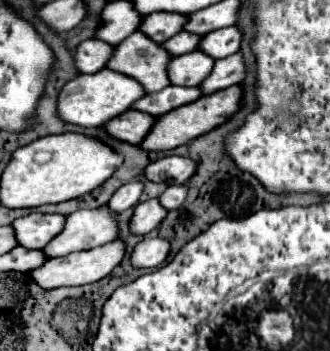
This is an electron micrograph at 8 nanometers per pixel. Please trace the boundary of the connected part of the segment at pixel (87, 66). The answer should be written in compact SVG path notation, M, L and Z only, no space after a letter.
M84 40L74 50L74 68L80 74L94 74L102 70L112 54L112 46L104 44L102 40Z

